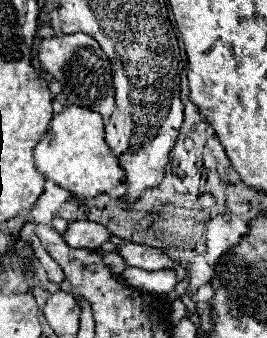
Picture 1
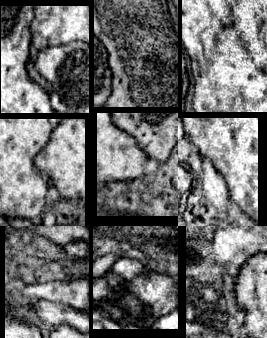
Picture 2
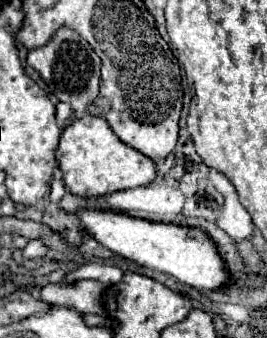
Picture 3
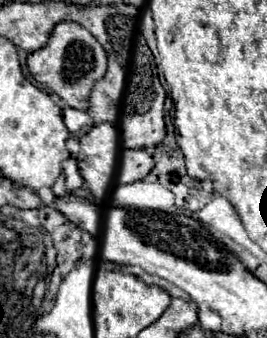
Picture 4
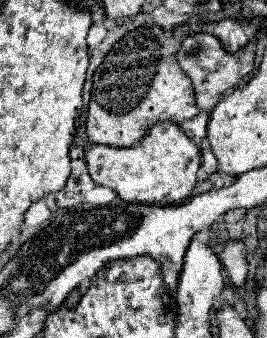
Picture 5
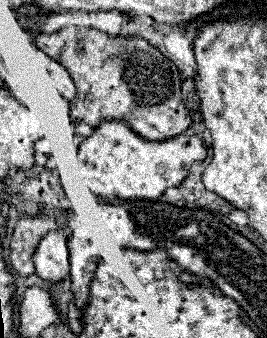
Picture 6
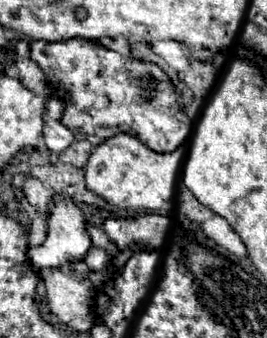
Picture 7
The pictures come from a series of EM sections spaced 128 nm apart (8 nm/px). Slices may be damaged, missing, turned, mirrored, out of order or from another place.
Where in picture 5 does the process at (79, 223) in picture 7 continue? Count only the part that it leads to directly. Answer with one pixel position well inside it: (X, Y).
(200, 284)

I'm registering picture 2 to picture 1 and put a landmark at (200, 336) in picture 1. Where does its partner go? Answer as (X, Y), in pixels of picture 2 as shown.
(207, 336)

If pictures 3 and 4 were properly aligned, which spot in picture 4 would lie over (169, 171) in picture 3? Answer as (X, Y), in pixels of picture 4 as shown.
(151, 169)

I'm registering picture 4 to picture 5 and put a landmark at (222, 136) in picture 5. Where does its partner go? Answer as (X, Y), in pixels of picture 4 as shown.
(51, 137)

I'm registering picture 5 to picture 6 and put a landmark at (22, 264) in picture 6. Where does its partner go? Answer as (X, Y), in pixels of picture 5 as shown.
(237, 261)

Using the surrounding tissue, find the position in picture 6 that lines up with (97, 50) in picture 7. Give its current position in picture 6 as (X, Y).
(103, 41)

